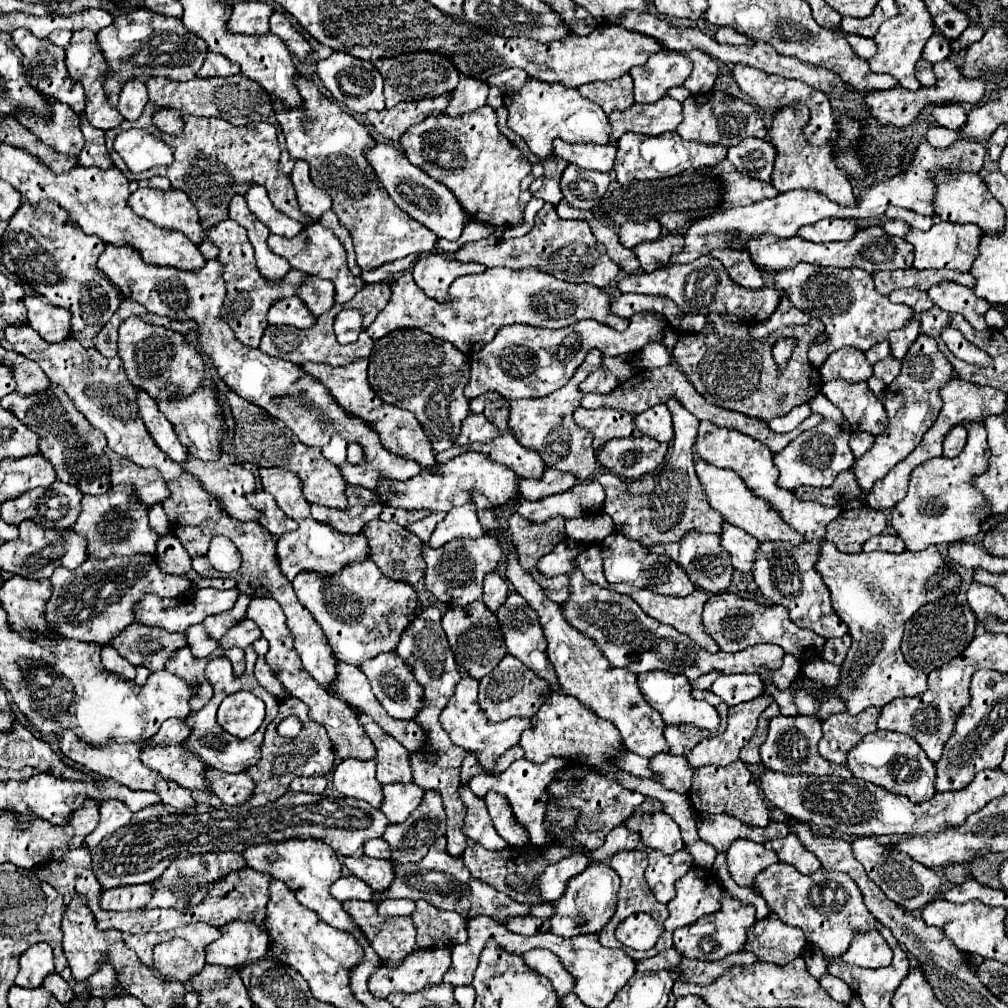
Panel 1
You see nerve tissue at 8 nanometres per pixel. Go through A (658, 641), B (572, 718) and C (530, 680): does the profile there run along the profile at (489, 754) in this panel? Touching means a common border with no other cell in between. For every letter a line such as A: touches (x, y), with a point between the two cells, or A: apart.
A: apart
B: touches (524, 730)
C: touches (486, 716)

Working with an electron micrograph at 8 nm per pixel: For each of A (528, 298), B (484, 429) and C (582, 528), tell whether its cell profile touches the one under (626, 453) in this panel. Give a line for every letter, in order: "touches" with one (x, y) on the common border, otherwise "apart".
A: apart
B: apart
C: apart

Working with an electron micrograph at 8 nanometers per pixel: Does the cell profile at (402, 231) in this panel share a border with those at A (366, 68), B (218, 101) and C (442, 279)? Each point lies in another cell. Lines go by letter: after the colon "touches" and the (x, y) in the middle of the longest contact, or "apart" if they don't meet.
A: touches (341, 103)
B: touches (274, 112)
C: touches (426, 252)

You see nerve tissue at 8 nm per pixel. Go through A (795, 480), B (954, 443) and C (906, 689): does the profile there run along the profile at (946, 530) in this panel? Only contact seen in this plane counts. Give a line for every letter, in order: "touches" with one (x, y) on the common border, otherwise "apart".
A: apart
B: touches (962, 448)
C: touches (922, 549)

